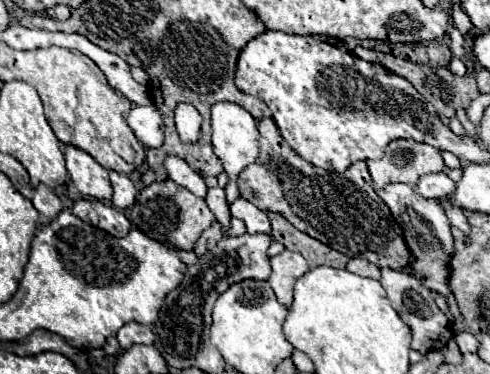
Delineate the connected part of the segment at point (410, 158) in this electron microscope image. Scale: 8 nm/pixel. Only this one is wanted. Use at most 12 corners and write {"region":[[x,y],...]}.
{"region":[[392,140],[368,162],[376,190],[388,182],[414,186],[442,172],[442,152],[416,140]]}

